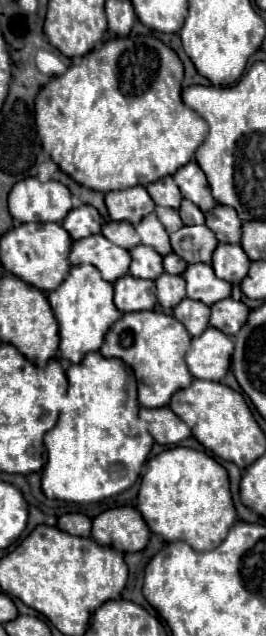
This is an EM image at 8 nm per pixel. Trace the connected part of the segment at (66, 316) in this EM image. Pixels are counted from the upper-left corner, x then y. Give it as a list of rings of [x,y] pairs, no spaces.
[[[93,265],[71,267],[69,279],[75,283],[77,297],[75,297],[75,301],[57,303],[57,307],[53,311],[55,311],[55,319],[59,323],[61,357],[71,363],[79,363],[79,361],[83,361],[85,353],[99,349],[107,329],[121,317],[121,313],[115,309],[115,303],[113,303],[113,285],[103,281],[99,277],[99,271]]]

